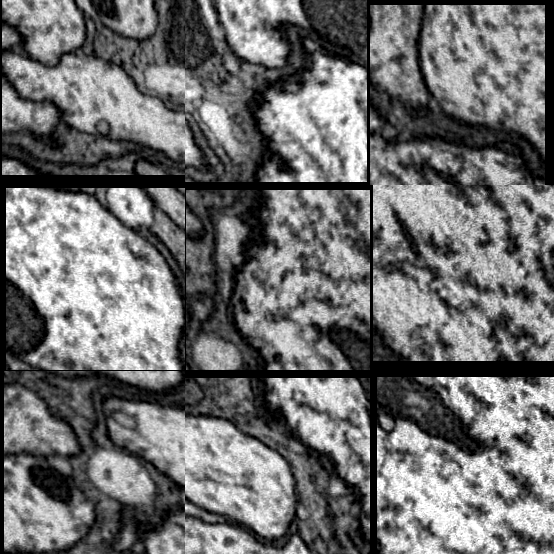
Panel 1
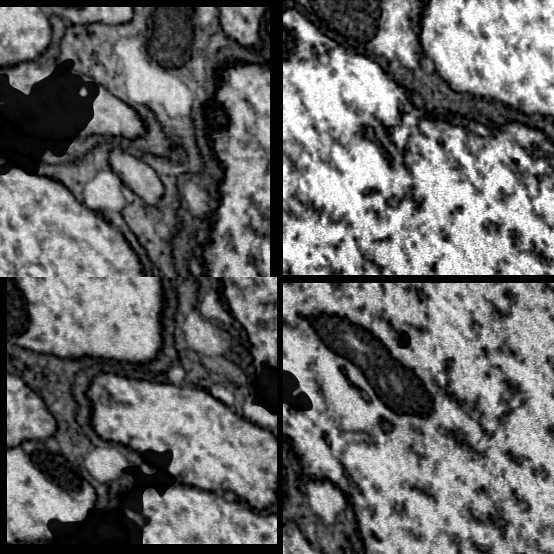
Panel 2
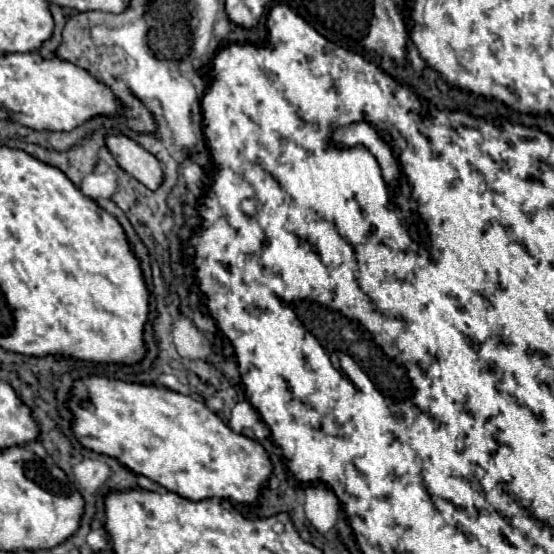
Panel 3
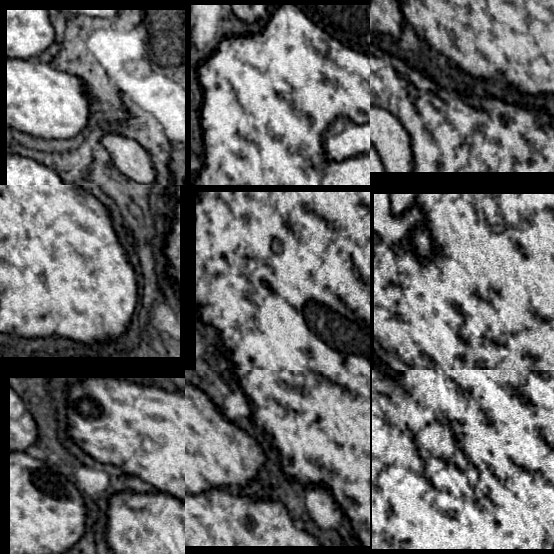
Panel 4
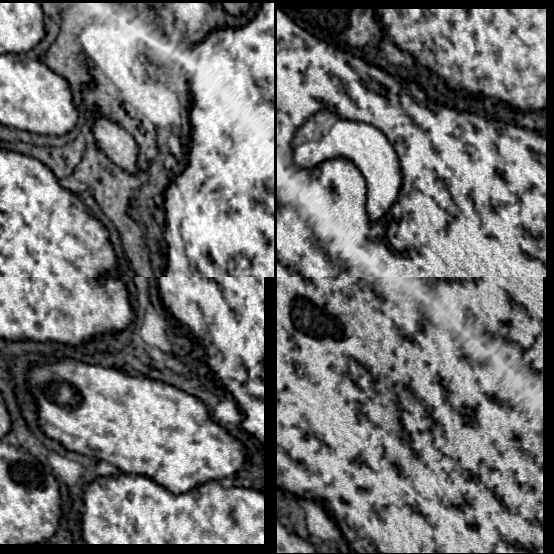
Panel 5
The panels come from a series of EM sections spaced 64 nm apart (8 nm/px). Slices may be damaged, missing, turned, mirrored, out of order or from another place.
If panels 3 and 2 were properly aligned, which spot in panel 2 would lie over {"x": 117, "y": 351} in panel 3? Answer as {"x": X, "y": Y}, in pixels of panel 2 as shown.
{"x": 123, "y": 341}

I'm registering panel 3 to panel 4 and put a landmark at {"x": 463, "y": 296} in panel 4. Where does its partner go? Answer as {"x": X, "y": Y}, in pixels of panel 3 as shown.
{"x": 458, "y": 287}

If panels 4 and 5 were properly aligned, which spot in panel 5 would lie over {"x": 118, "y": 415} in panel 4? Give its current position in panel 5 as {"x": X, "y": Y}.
{"x": 100, "y": 407}

